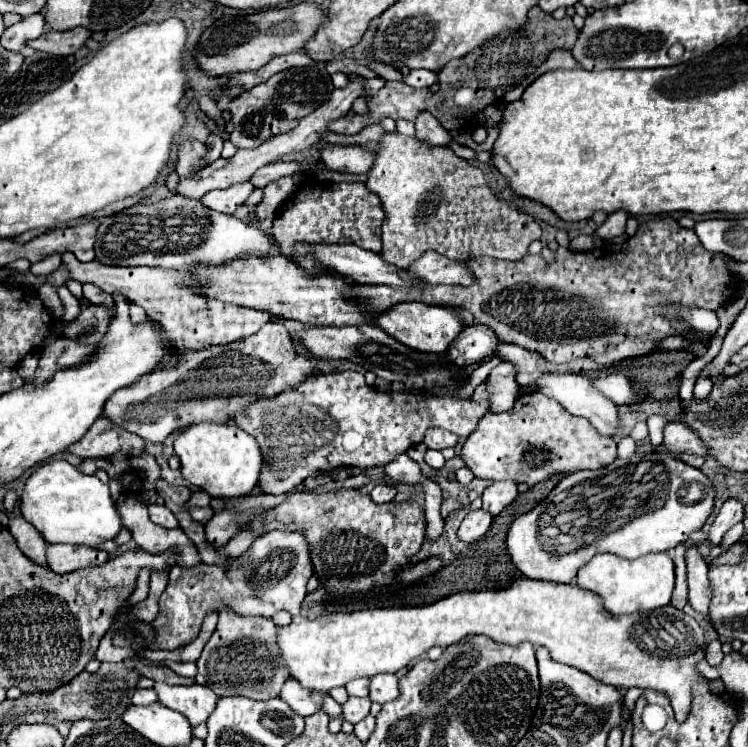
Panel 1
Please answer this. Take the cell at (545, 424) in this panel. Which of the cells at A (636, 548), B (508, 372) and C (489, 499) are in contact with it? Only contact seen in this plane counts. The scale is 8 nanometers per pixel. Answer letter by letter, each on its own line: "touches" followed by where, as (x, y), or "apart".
A: touches (592, 469)
B: touches (507, 409)
C: touches (506, 479)

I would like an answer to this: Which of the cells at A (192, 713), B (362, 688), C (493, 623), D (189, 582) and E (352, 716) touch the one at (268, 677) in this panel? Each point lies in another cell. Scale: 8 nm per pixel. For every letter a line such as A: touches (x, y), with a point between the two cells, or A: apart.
A: touches (207, 687)
B: apart
C: touches (277, 654)
D: touches (242, 614)
E: apart

